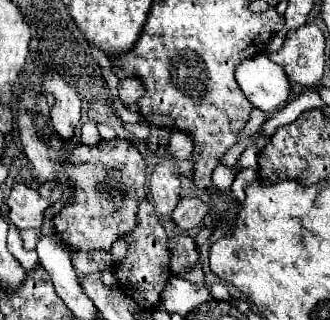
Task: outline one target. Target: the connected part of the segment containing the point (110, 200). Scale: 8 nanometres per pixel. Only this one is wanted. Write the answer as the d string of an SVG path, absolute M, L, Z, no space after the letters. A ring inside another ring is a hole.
M22 83L22 93L20 93L20 103L18 103L18 133L22 141L22 149L28 157L28 161L34 167L38 183L46 183L52 177L68 177L74 179L70 185L74 189L72 203L62 207L54 215L54 237L58 237L66 249L70 251L110 251L110 245L118 239L124 237L136 227L138 223L138 205L148 199L146 195L146 163L140 151L134 147L134 143L126 139L110 139L110 141L100 141L98 145L84 145L84 143L64 143L60 135L56 135L52 121L50 121L50 107L46 103L46 97L40 95L38 87L28 87L28 83Z

